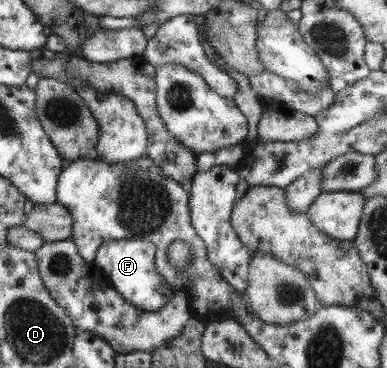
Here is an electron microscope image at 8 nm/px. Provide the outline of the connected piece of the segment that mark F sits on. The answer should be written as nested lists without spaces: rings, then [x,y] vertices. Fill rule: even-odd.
[[[108,240],[99,247],[94,264],[103,270],[123,300],[147,313],[162,307],[176,294],[155,269],[156,246],[145,240]]]

